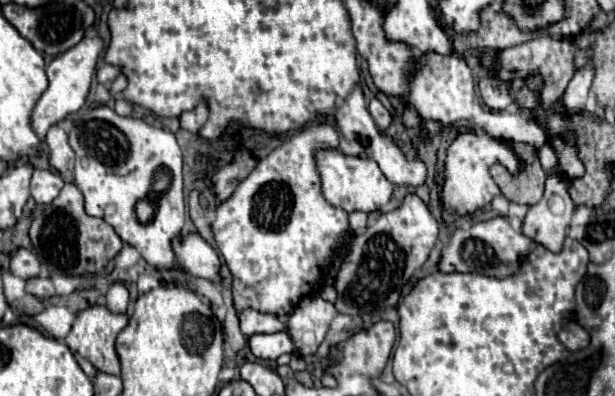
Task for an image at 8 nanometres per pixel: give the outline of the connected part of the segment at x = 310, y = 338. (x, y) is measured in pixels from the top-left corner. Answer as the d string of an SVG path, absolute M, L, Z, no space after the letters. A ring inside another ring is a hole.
M318 292L300 300L300 304L290 314L288 332L292 334L298 350L310 358L324 340L330 322L336 316L332 302L326 302Z

